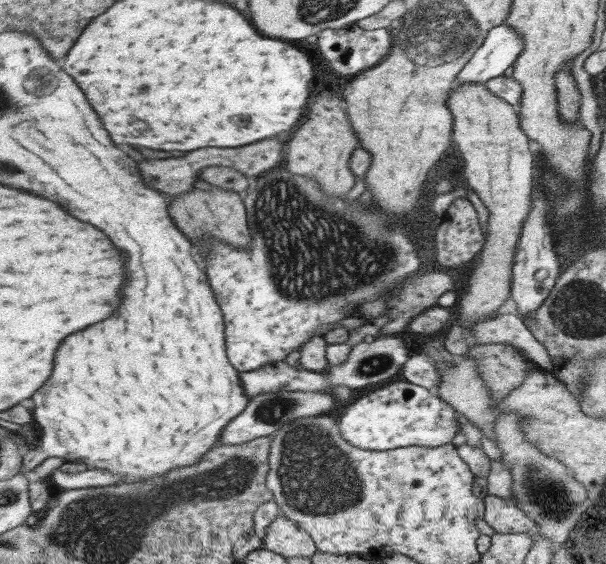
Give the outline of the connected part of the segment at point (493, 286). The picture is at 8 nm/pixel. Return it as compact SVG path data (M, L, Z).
M464 83L450 93L450 111L454 112L454 143L465 162L463 176L489 211L485 247L474 261L466 290L461 294L457 323L478 326L492 320L498 309L510 299L513 267L524 224L531 215L532 153L530 139L521 128L516 109L506 99L494 95L486 83Z

